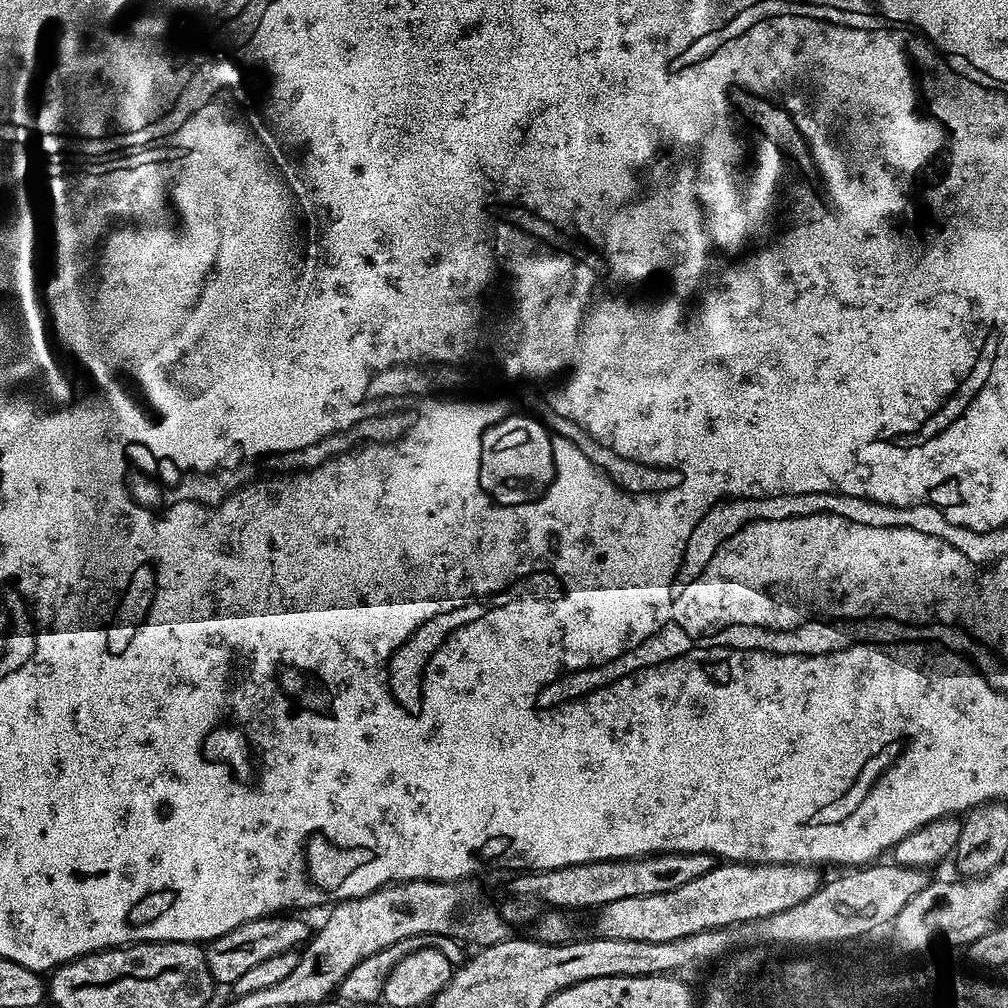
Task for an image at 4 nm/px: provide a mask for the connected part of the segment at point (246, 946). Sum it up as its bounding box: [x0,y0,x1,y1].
[204,914,310,986]

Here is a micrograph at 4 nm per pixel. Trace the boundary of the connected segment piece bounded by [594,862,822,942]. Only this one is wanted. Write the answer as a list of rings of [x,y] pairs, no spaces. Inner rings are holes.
[[[720,862],[706,874],[694,878],[694,882],[686,882],[686,886],[678,886],[678,890],[670,890],[666,894],[642,894],[638,898],[621,898],[618,902],[604,904],[595,909],[595,935],[602,938],[634,938],[634,942],[674,942],[674,938],[686,938],[690,934],[698,934],[715,928],[729,928],[731,924],[741,924],[747,920],[756,920],[759,916],[782,914],[782,910],[790,910],[798,906],[810,894],[814,894],[822,886],[822,876],[815,867],[807,864],[737,864]]]

